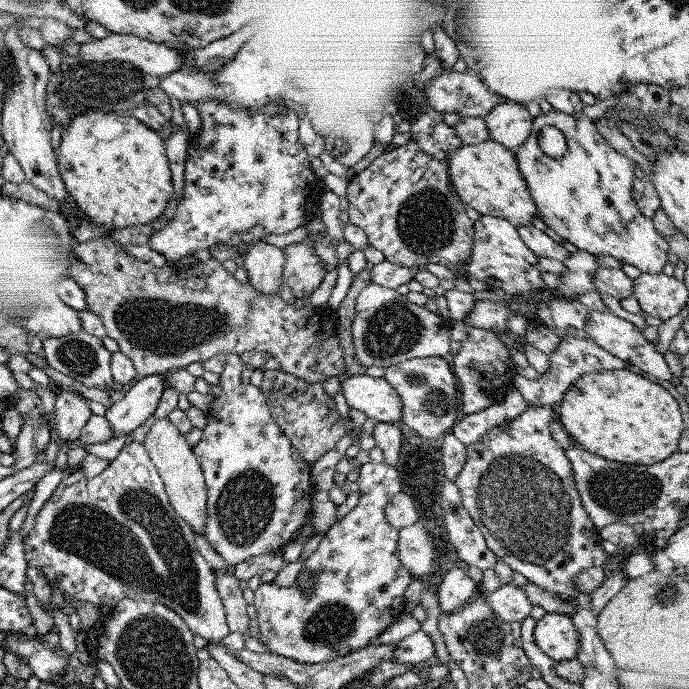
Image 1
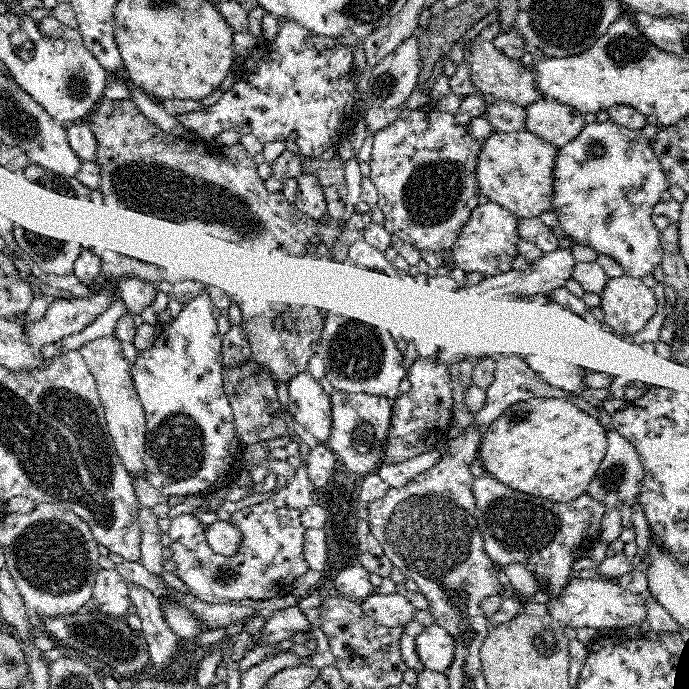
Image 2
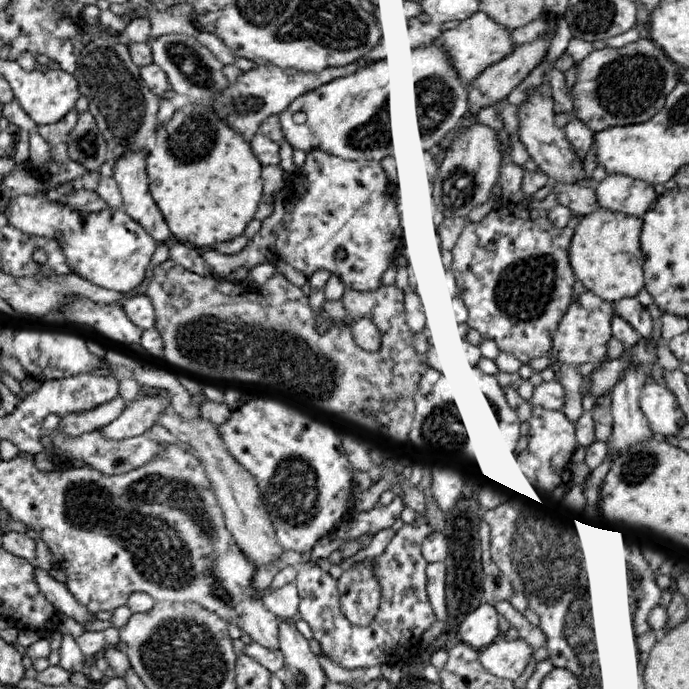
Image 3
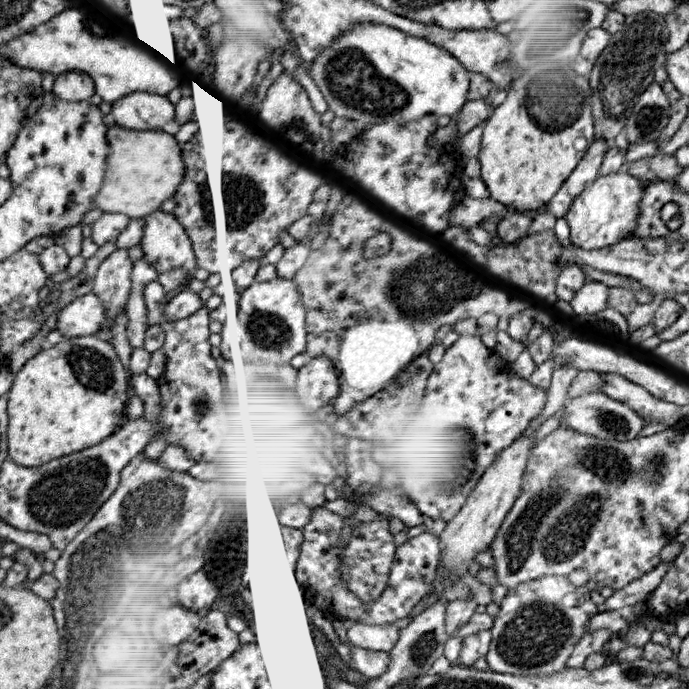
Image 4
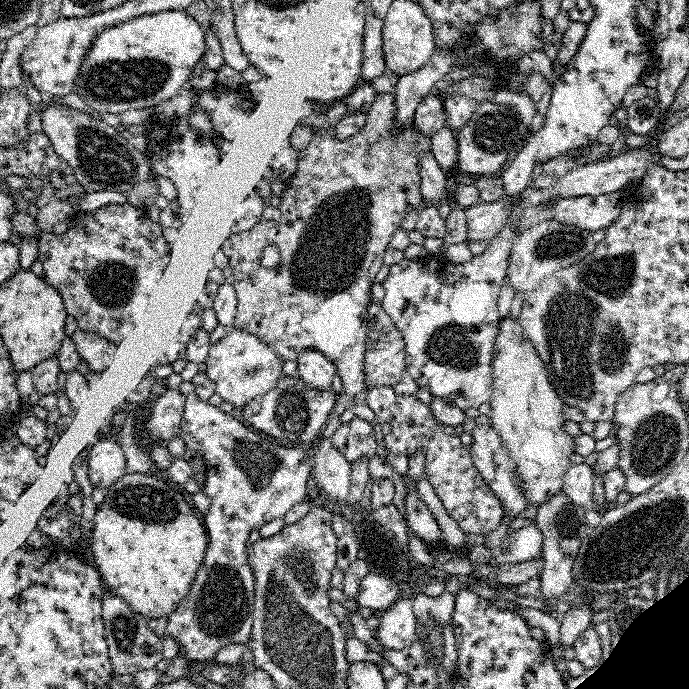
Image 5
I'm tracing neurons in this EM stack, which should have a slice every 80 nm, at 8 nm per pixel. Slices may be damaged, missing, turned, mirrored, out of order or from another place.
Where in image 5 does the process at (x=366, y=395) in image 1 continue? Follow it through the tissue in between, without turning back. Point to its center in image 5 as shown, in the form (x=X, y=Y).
(x=315, y=367)

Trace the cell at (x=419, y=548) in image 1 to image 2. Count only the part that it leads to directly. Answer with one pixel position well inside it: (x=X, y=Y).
(x=314, y=550)

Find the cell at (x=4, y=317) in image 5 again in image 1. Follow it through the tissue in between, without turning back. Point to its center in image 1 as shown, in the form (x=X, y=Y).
(x=483, y=177)

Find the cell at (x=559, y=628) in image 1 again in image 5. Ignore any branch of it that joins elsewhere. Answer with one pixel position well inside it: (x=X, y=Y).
(x=367, y=683)

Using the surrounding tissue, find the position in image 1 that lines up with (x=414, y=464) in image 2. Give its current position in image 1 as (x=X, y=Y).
(x=491, y=420)

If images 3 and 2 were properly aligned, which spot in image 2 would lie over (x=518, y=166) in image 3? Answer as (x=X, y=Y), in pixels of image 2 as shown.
(x=444, y=70)

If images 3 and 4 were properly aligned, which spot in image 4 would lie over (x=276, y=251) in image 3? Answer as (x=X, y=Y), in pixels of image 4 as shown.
(x=457, y=215)

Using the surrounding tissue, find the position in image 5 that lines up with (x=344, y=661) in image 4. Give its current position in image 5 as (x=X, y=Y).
(x=512, y=583)

